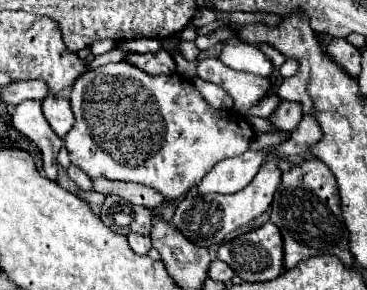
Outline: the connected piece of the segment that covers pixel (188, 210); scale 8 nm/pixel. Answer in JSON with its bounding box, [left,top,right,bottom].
[172,157,280,247]

